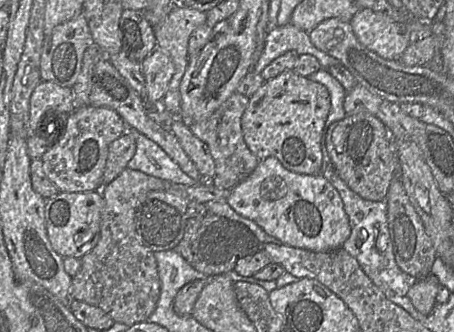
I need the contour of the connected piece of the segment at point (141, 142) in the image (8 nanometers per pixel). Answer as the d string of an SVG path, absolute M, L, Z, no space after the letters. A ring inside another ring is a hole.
M129 127L126 133L131 133L136 141L136 152L128 162L128 168L176 184L192 186L198 182L187 175L157 143Z

